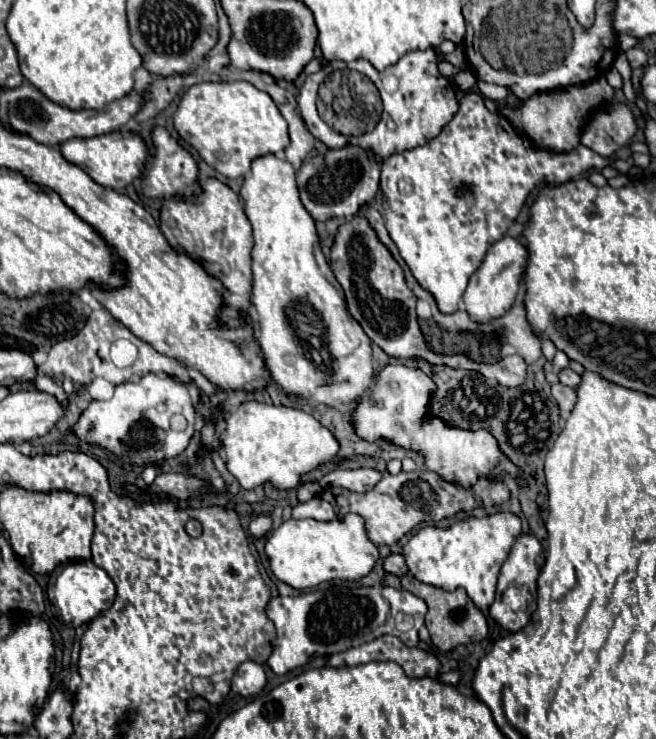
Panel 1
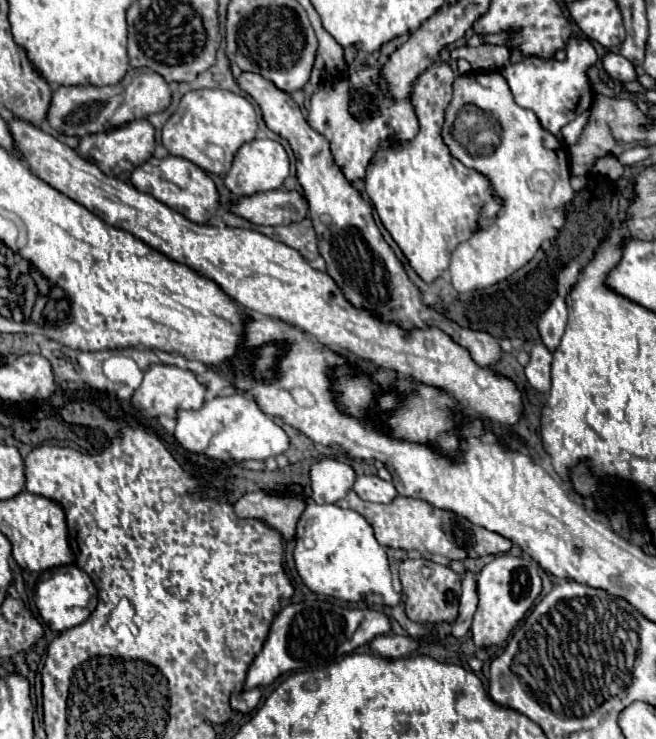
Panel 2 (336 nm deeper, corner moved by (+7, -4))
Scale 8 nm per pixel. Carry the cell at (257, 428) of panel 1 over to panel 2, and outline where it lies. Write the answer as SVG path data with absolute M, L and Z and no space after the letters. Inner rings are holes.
M230 395L230 397L214 397L204 403L198 411L184 411L178 409L176 413L176 427L174 427L176 441L192 451L204 453L212 459L220 461L246 461L246 459L268 459L284 453L290 445L288 435L280 425L276 425L248 395Z

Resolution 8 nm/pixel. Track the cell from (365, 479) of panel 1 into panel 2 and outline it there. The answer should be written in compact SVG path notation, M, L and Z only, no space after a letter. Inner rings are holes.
M362 475L354 483L354 491L360 499L372 503L390 503L398 493L392 483L382 481L378 475Z

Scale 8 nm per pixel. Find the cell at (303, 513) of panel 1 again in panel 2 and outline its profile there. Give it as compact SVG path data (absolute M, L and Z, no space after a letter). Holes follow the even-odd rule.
M322 459L310 467L310 483L312 483L312 499L318 505L336 503L346 497L352 489L356 473L350 465L340 463L336 459Z

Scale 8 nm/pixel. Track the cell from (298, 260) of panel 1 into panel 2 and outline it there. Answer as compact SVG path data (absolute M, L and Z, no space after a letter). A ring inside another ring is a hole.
M254 139L244 143L232 161L232 169L226 173L226 187L234 195L254 195L260 191L280 189L288 177L288 155L278 141L272 139Z

